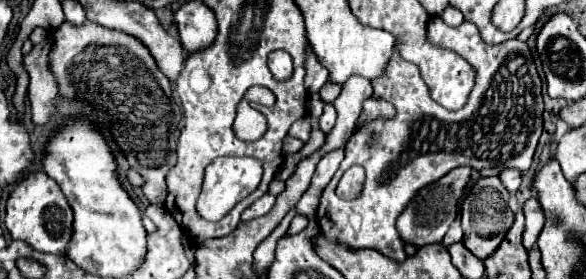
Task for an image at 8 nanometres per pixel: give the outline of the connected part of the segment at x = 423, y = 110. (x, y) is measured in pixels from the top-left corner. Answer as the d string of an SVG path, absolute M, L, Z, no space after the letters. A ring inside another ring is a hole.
M439 16L431 18L427 22L427 40L433 46L441 46L445 50L457 52L473 66L477 82L469 94L469 100L457 112L439 108L439 104L429 98L429 90L421 82L417 68L399 56L399 48L395 44L393 56L389 58L383 74L371 80L373 98L385 98L387 102L391 102L395 106L395 116L393 118L373 118L373 120L361 124L349 138L349 142L345 146L345 158L343 158L339 170L335 172L333 180L325 188L323 202L317 210L319 230L329 242L335 242L335 244L339 242L341 246L345 246L349 250L373 248L373 250L385 254L387 258L393 258L395 262L403 262L407 258L405 250L403 250L405 242L397 234L395 218L401 214L401 210L405 208L409 198L413 198L413 194L421 186L427 186L427 184L439 180L441 176L445 176L449 170L453 170L457 166L471 166L475 170L483 170L483 168L493 168L493 166L505 164L505 168L517 168L521 172L527 172L531 166L539 136L543 132L543 116L541 116L543 114L543 98L541 98L541 78L535 70L535 62L533 62L533 56L531 56L527 44L521 40L507 40L507 42L489 46L481 40L475 24L463 22L461 26L451 28ZM489 88L491 88L491 104L487 108L485 98L487 98ZM353 164L359 164L365 168L363 190L357 198L343 200L335 194L335 188L337 188L343 172L347 168L351 168Z

